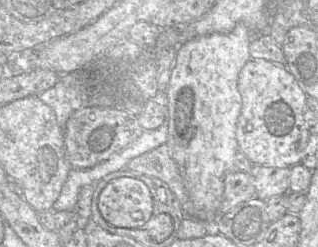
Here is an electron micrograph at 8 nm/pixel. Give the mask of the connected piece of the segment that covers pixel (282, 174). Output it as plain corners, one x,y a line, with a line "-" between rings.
253,165
249,173
253,178
256,197
264,201
290,192
290,168

